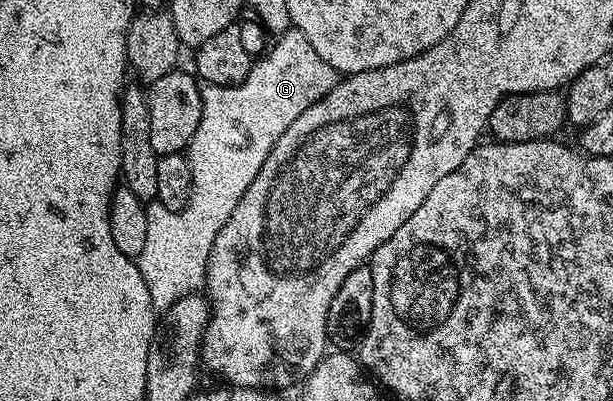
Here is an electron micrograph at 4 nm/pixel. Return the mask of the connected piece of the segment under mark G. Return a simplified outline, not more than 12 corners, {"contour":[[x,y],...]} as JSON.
{"contour":[[289,28],[206,84],[178,213],[146,204],[154,310],[205,284],[223,223],[279,135],[339,74]]}

